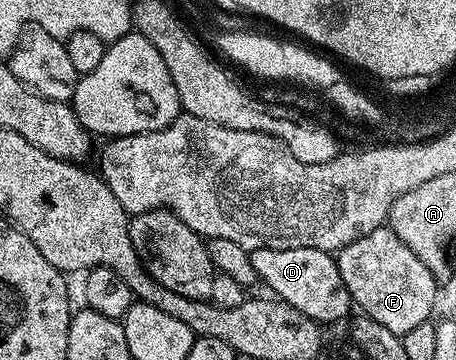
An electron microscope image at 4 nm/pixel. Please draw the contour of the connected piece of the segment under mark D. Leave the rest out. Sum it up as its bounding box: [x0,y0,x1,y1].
[248,247,353,325]

